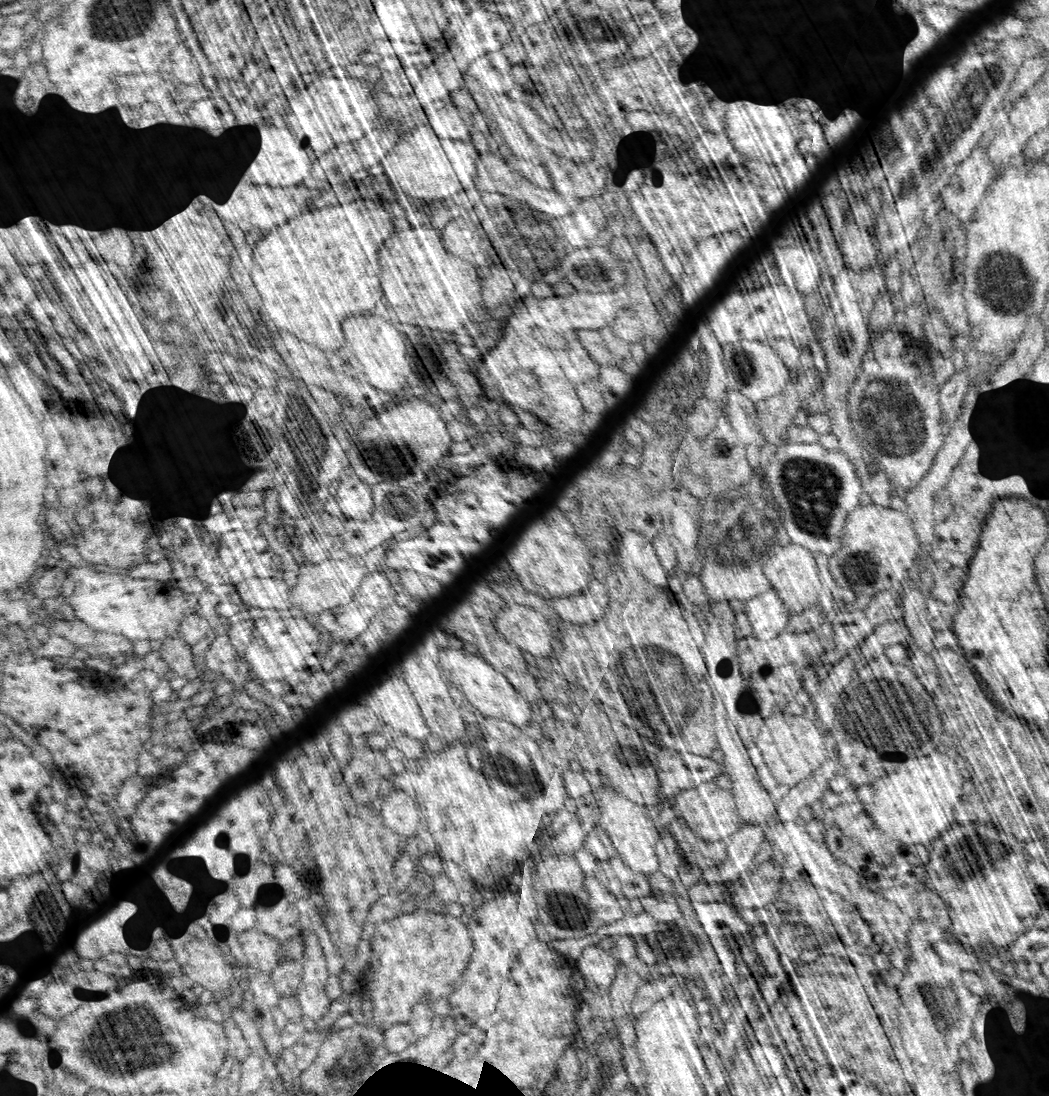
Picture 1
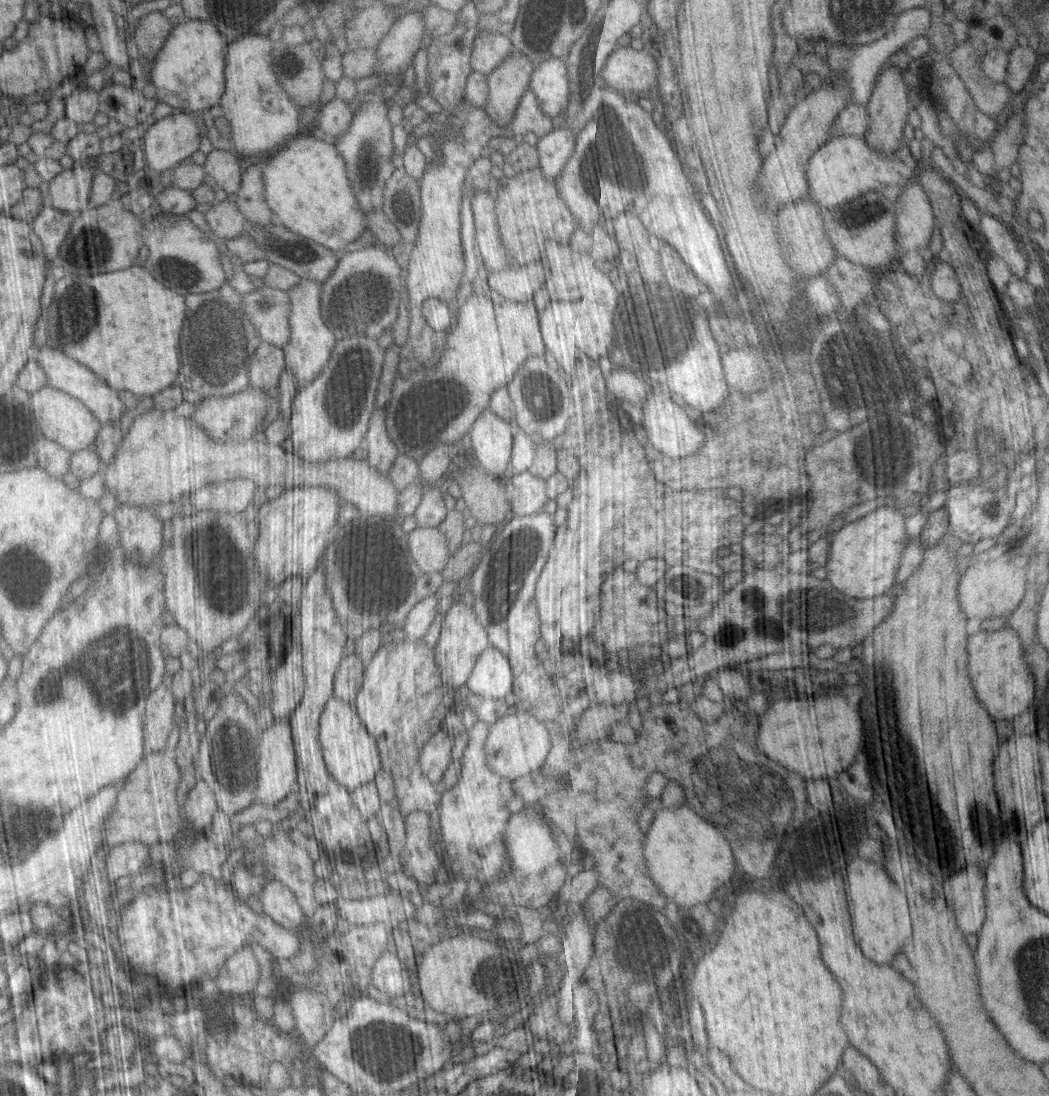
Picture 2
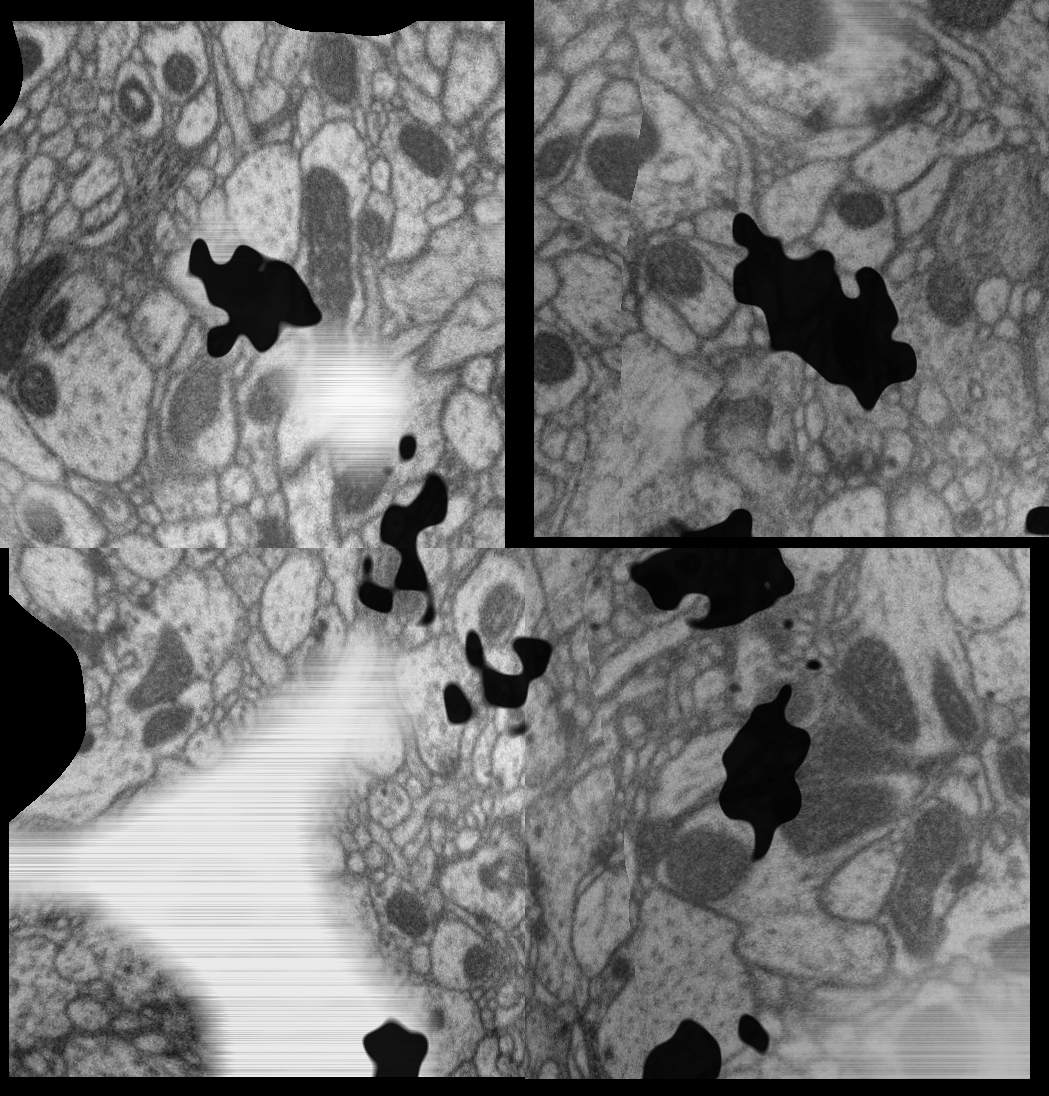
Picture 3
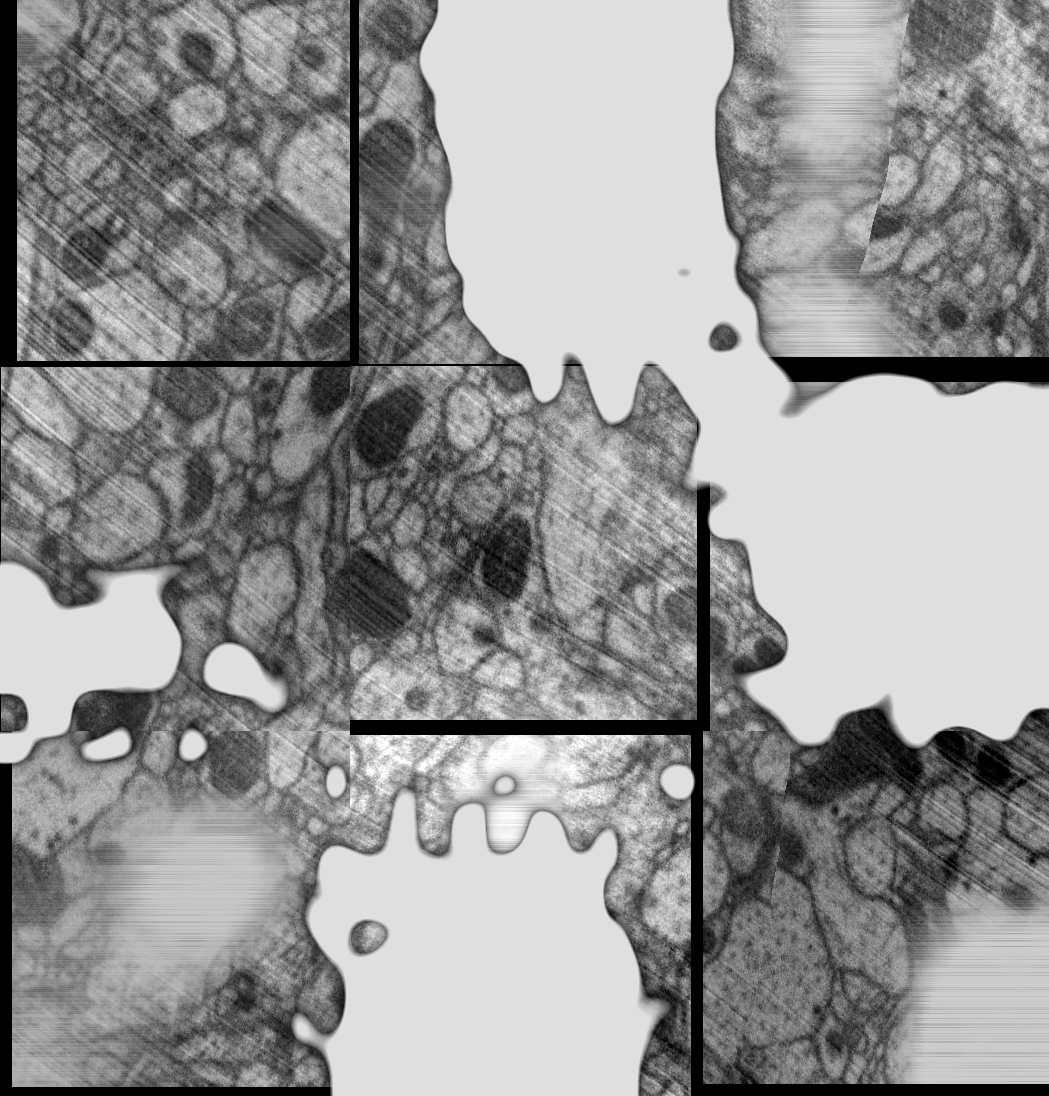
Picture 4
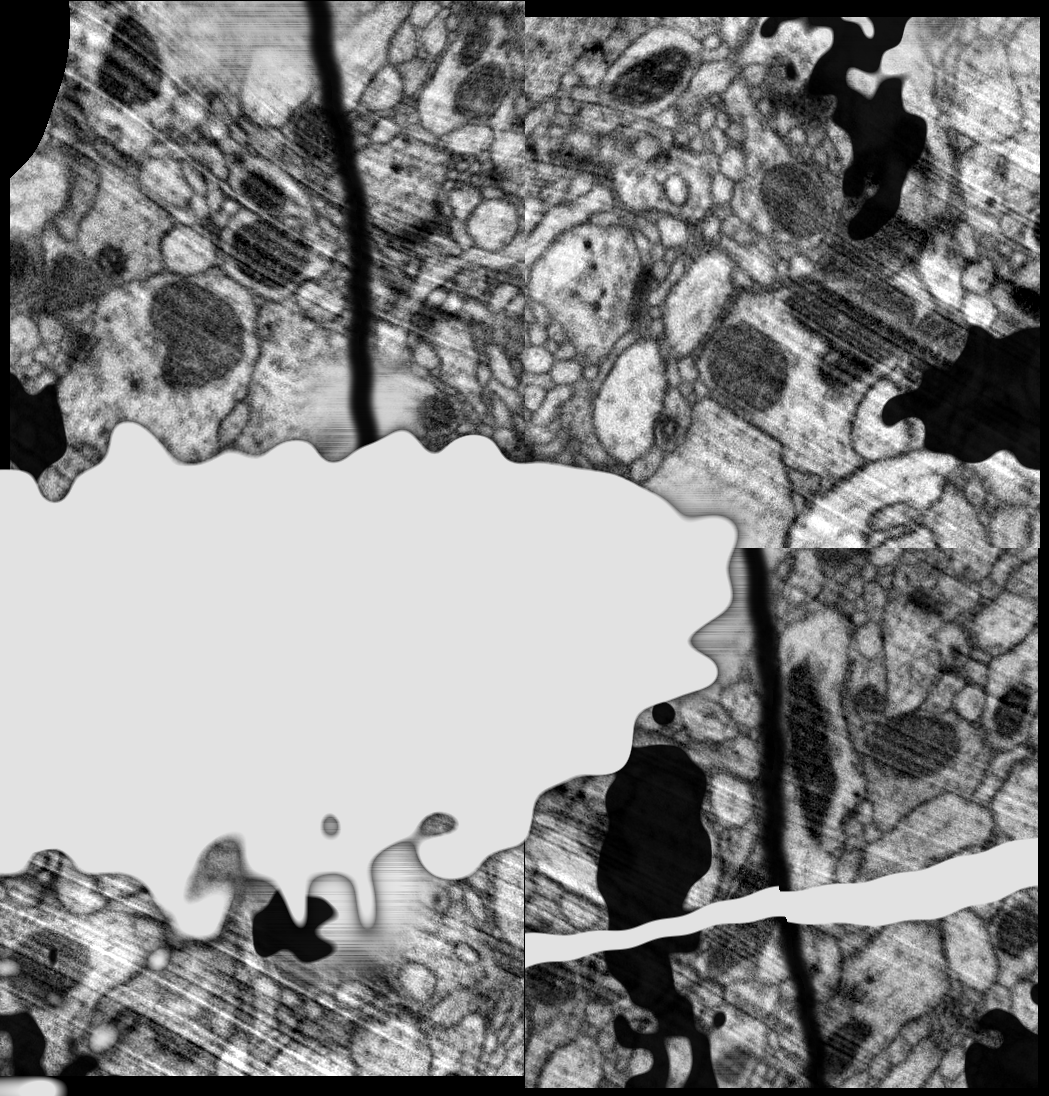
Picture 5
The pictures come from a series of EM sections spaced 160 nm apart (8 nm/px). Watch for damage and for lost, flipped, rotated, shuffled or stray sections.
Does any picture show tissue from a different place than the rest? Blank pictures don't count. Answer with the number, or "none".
1

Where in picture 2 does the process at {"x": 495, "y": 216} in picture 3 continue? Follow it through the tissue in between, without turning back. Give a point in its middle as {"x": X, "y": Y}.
{"x": 552, "y": 152}

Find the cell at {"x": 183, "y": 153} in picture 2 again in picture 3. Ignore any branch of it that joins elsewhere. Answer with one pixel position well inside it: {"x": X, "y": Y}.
{"x": 201, "y": 119}

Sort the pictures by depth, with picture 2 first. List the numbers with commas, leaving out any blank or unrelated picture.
2, 4, 3, 5

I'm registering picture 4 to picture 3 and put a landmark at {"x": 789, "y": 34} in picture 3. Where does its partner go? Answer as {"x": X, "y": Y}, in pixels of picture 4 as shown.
{"x": 767, "y": 93}

